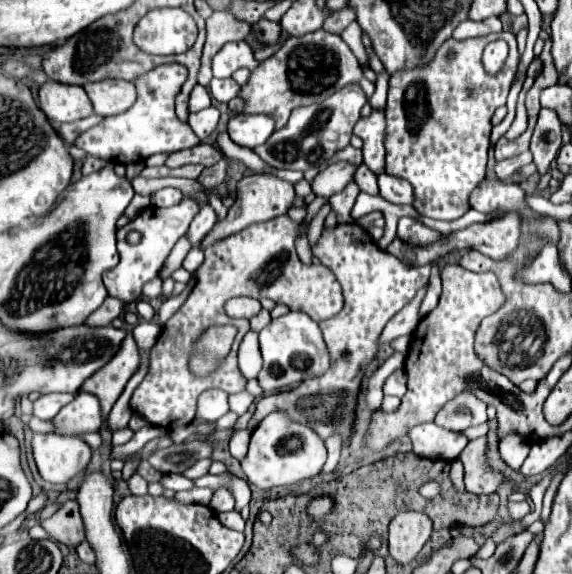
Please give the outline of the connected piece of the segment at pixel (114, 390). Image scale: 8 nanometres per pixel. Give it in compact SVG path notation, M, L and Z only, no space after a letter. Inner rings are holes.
M128 331L128 337L124 337L124 345L120 347L120 353L116 353L116 357L108 365L104 365L100 373L94 373L92 377L88 377L88 381L84 381L84 387L80 387L80 391L92 393L94 397L98 397L104 419L108 417L120 393L124 391L124 385L128 383L128 379L136 373L138 365L140 365L138 345L132 333Z

